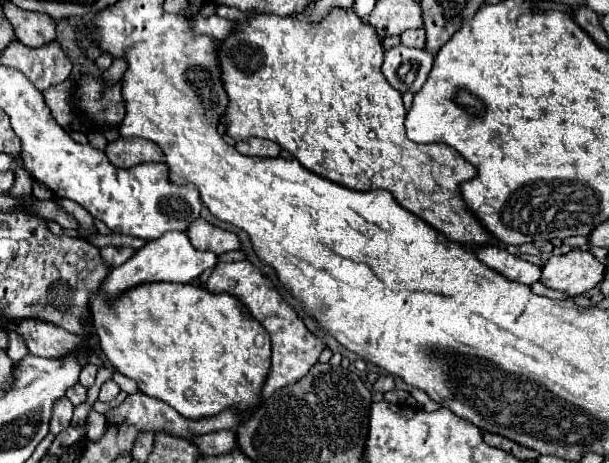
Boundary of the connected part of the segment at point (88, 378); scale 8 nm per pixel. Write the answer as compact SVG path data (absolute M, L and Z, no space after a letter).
M85 365L85 369L81 369L81 375L79 375L79 383L89 389L93 383L95 383L95 373L97 373L97 367L95 365Z

